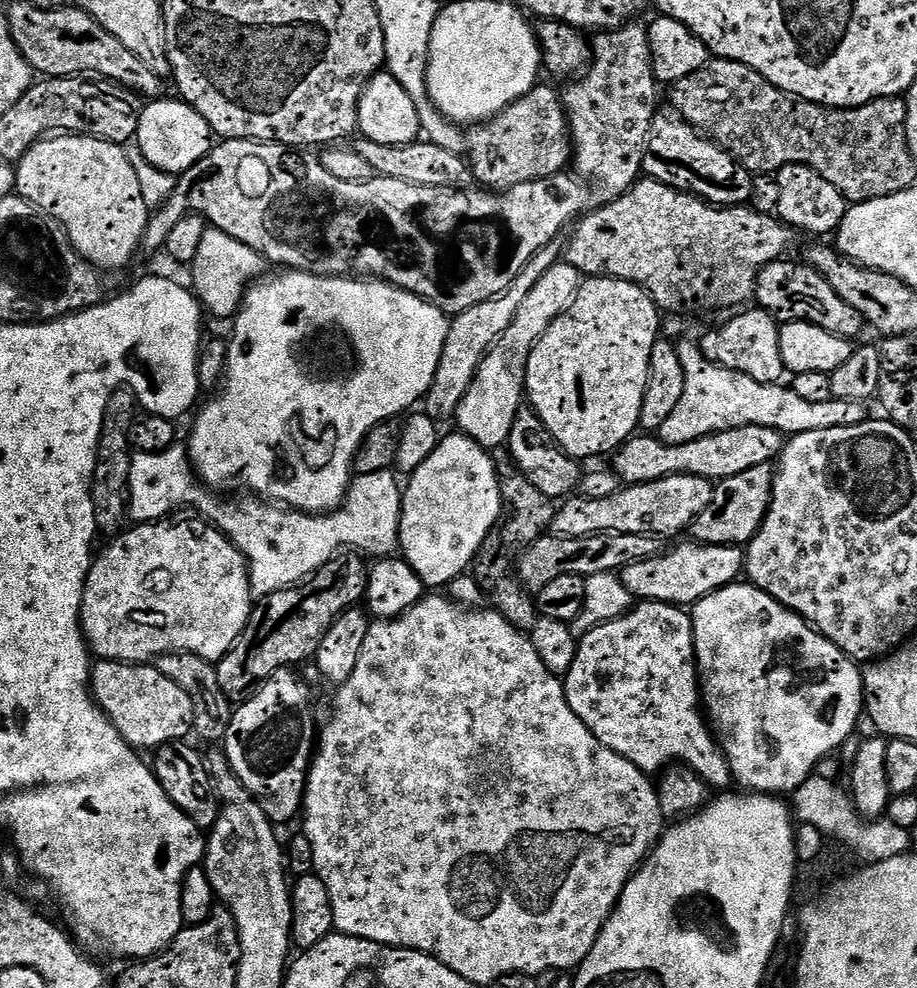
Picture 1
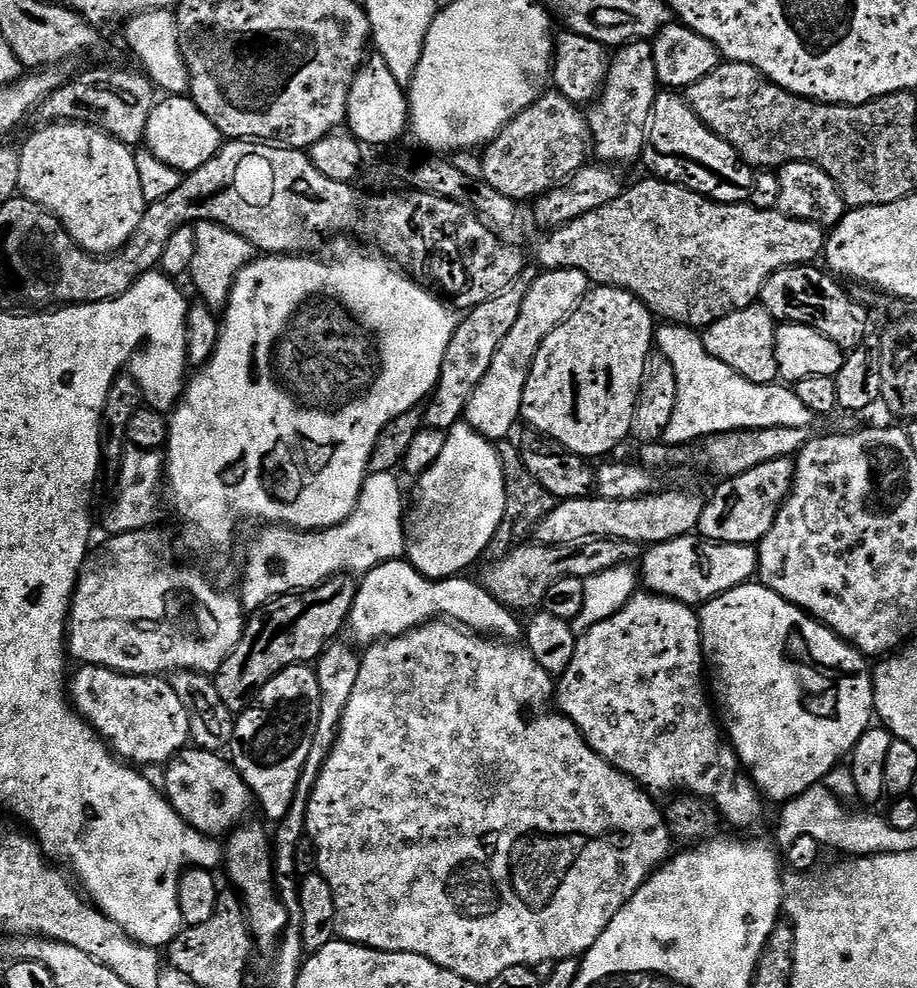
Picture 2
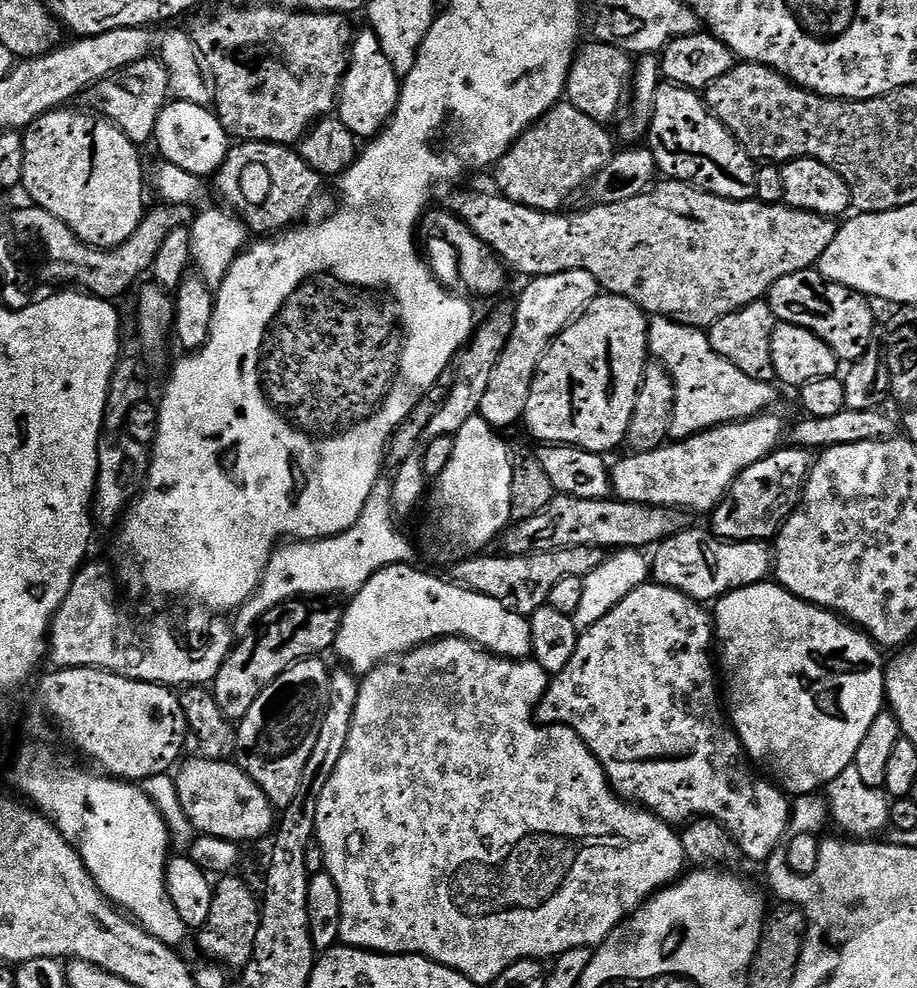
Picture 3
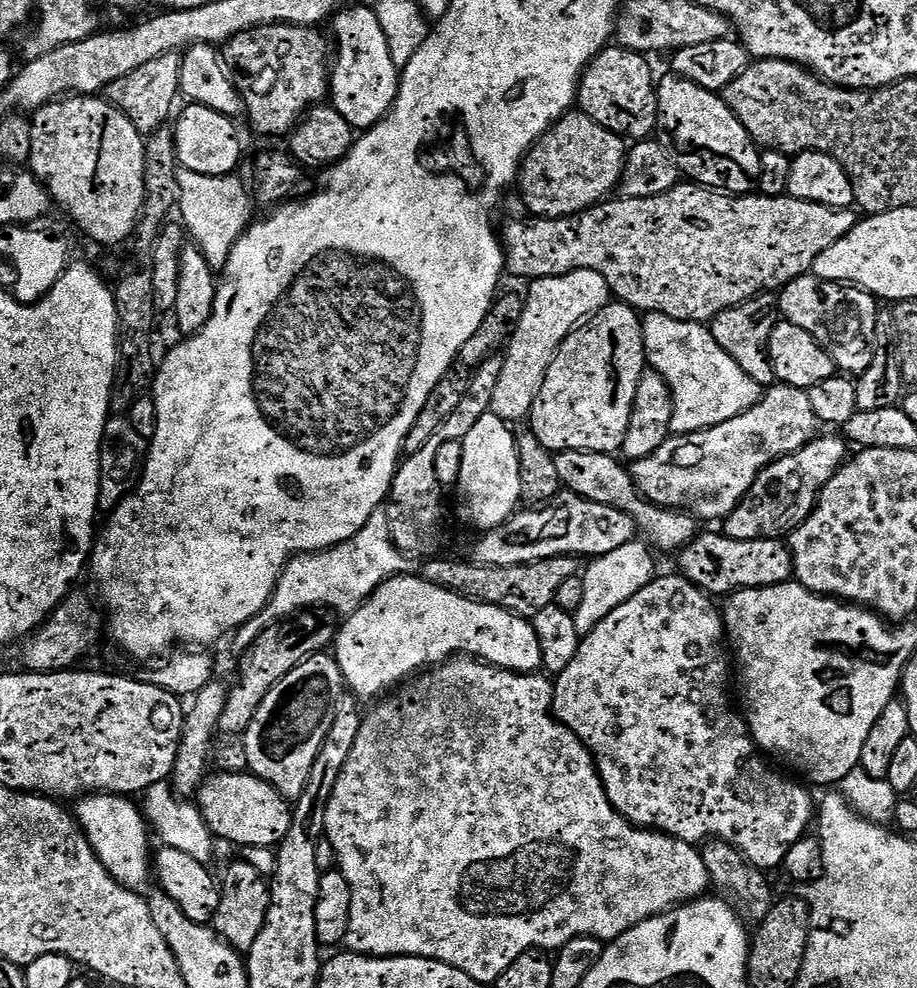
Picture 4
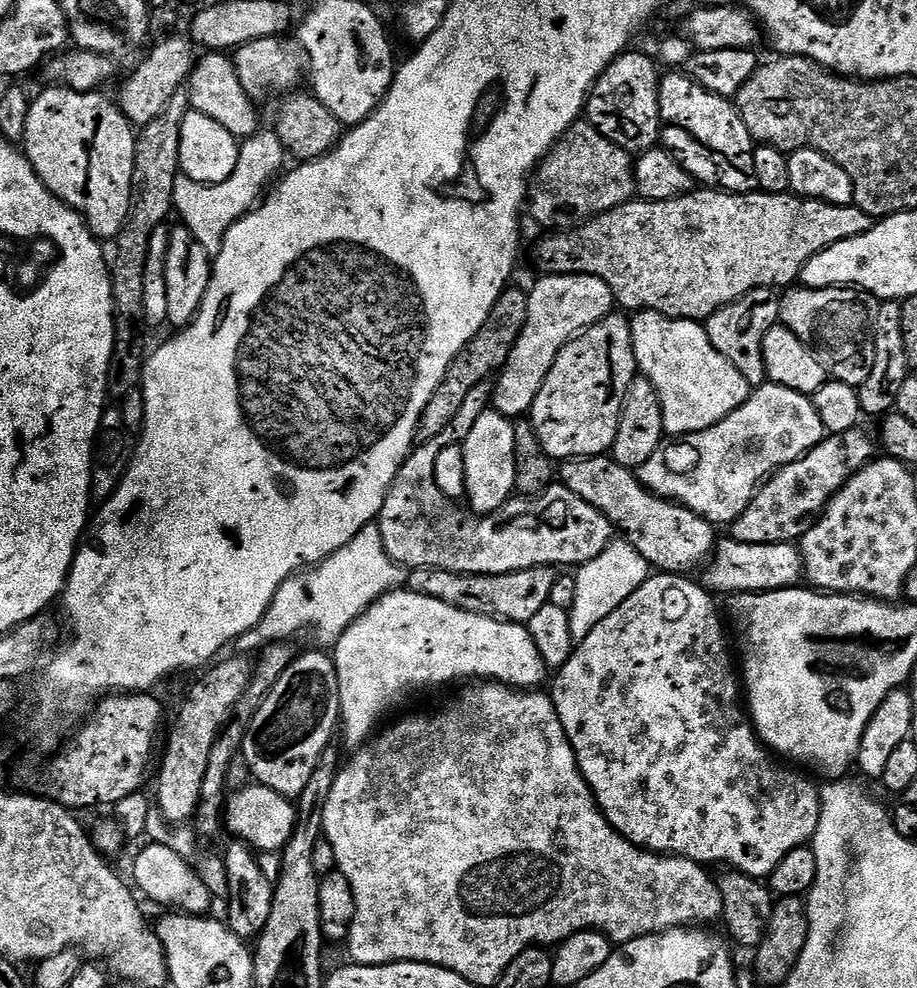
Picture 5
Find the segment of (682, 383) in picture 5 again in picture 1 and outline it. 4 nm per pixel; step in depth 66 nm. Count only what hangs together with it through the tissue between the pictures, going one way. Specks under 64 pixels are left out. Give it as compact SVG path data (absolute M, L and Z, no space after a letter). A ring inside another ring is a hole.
M695 339L679 341L676 349L678 356L682 358L686 386L682 390L682 399L678 401L678 406L674 406L674 414L670 414L670 418L666 418L666 423L660 427L658 436L665 444L694 442L694 438L708 436L711 432L751 424L770 426L785 434L795 434L854 426L866 419L863 403L833 399L826 402L806 402L806 398L798 398L798 394L794 394L791 387L783 383L754 382L754 378L746 374L738 374L734 370L711 364L702 354Z

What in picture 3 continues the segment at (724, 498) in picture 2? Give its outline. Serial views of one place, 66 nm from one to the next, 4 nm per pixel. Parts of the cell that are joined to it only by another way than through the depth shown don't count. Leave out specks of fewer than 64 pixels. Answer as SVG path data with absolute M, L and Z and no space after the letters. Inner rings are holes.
M781 446L775 452L754 462L738 474L738 478L728 487L728 493L717 508L712 509L711 531L721 541L759 540L775 541L784 521L792 515L804 494L804 483L812 468L813 457L805 449L795 446Z

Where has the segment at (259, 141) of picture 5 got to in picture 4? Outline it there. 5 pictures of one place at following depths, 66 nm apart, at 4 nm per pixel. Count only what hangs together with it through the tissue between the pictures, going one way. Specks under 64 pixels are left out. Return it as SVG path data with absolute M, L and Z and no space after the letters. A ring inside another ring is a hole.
M180 168L176 173L176 187L178 189L178 212L180 208L180 216L183 227L186 229L187 235L190 237L191 243L204 253L206 262L213 270L223 270L226 262L232 253L231 246L239 242L240 237L244 235L246 229L253 223L252 216L252 200L254 204L254 196L242 181L239 175L229 174L226 176L207 176L206 174L198 174L189 168ZM208 244L225 244L225 248L208 248Z

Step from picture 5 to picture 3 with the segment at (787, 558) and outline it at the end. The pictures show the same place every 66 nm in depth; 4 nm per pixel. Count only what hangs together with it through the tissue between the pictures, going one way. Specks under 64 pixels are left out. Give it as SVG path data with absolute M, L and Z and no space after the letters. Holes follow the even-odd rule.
M695 526L661 540L655 552L656 560L654 556L650 564L655 583L665 584L697 602L715 602L728 592L765 583L774 568L774 552L767 543L759 540L722 542L711 531L703 532Z

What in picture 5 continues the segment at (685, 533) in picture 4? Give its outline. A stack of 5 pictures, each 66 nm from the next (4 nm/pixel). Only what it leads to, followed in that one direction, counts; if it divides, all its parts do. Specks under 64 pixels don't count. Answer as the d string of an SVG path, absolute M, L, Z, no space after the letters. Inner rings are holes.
M611 455L573 458L563 461L559 468L564 487L604 512L653 569L664 574L688 574L695 564L703 565L711 557L718 543L717 529L689 508L655 496L640 483L633 469L622 467Z

